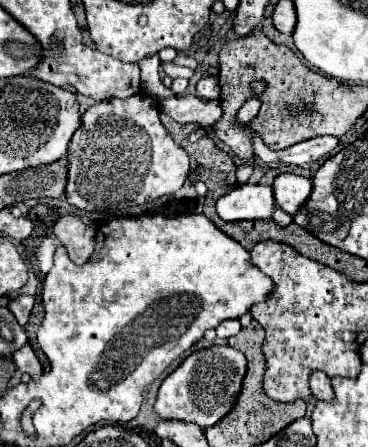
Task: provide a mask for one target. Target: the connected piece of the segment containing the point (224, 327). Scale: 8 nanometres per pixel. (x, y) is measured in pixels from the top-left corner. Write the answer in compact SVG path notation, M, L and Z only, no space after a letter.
M229 319L229 321L223 321L215 331L217 331L219 339L229 339L229 337L237 335L239 329L241 329L241 323L237 319Z

